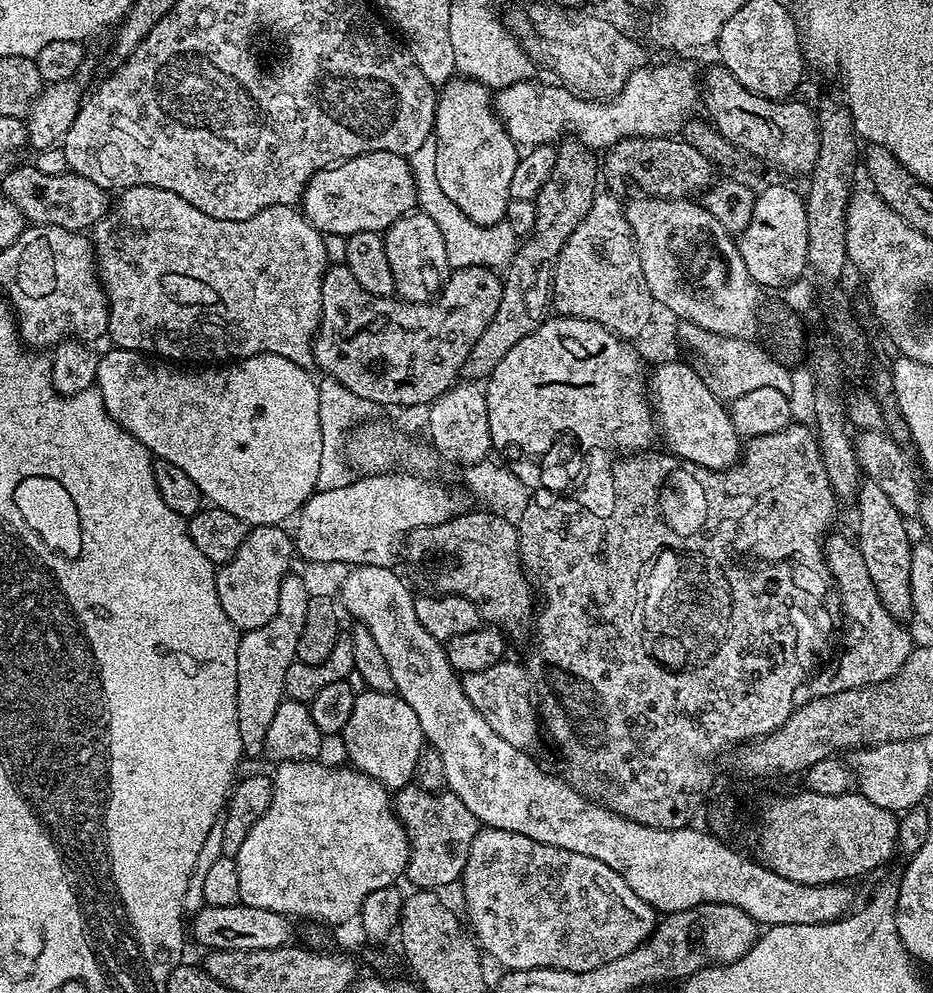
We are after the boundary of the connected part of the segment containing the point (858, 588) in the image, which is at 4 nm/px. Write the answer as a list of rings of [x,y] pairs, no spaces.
[[[832,534],[823,541],[824,560],[828,563],[828,571],[832,574],[832,584],[835,591],[836,588],[840,591],[840,600],[844,603],[845,614],[848,615],[848,645],[845,646],[844,653],[836,660],[836,673],[833,676],[824,672],[825,670],[817,671],[815,675],[800,684],[798,690],[794,690],[792,703],[796,706],[809,704],[811,700],[817,700],[820,696],[832,696],[836,692],[845,692],[855,688],[865,688],[878,682],[886,682],[894,674],[898,674],[898,670],[902,670],[906,658],[912,653],[914,647],[911,634],[904,629],[905,625],[901,621],[895,620],[886,610],[886,606],[882,606],[882,598],[878,598],[878,590],[874,590],[874,582],[866,570],[866,562],[860,553],[860,545],[849,537],[848,540],[844,536]]]

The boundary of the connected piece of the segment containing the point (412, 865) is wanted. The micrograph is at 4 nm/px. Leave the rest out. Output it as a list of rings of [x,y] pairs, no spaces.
[[[413,782],[406,787],[399,789],[394,796],[394,807],[396,817],[404,825],[404,831],[408,833],[408,867],[406,869],[406,880],[409,880],[416,890],[444,890],[447,884],[452,884],[461,879],[464,875],[464,867],[470,854],[470,846],[474,838],[479,834],[482,827],[479,820],[466,810],[462,798],[458,798],[447,790],[439,792],[428,792],[421,788],[418,783]]]

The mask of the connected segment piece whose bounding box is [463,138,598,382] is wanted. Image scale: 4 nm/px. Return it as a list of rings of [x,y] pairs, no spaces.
[[[575,138],[565,139],[556,148],[554,170],[550,170],[550,178],[546,178],[546,183],[538,192],[536,199],[534,230],[517,247],[512,261],[506,265],[506,271],[502,276],[504,282],[502,302],[498,302],[498,311],[494,313],[494,318],[490,318],[490,326],[482,330],[482,338],[474,342],[470,358],[466,358],[463,370],[465,377],[476,382],[483,381],[492,373],[494,366],[498,366],[498,362],[506,358],[506,353],[513,346],[518,346],[518,342],[522,342],[526,334],[530,334],[539,324],[549,319],[554,270],[562,254],[562,246],[566,246],[570,234],[578,230],[578,222],[586,218],[598,194],[596,188],[598,160],[592,156],[595,156],[593,149],[587,148]]]

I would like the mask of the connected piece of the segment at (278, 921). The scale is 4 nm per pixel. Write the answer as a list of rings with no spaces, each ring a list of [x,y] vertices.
[[[239,903],[234,906],[205,904],[190,916],[190,936],[204,950],[270,950],[283,948],[292,936],[293,921],[280,912],[262,910],[258,906]]]

